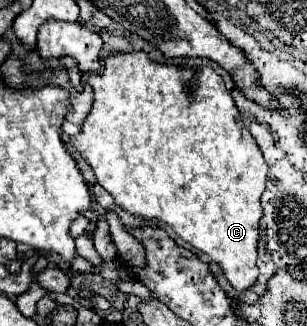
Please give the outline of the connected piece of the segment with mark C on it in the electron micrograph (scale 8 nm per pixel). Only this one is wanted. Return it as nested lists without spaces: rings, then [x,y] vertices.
[[[111,51],[105,57],[103,71],[91,73],[89,83],[95,91],[95,103],[93,103],[91,113],[83,121],[81,131],[71,137],[71,143],[89,161],[91,169],[95,171],[97,183],[105,191],[109,191],[115,197],[115,205],[123,207],[127,213],[149,219],[149,221],[159,221],[159,223],[171,225],[183,241],[191,243],[199,251],[207,253],[213,261],[217,261],[221,265],[225,277],[229,279],[229,283],[235,289],[249,289],[257,281],[257,265],[255,265],[255,261],[257,261],[257,237],[259,237],[259,219],[263,215],[259,199],[265,191],[267,165],[265,165],[265,159],[263,159],[261,149],[257,147],[253,135],[249,133],[249,129],[245,129],[245,125],[241,121],[241,113],[239,113],[231,93],[225,89],[221,75],[217,75],[215,69],[211,69],[211,67],[189,69],[189,67],[177,67],[177,65],[167,65],[167,63],[155,63],[149,59],[149,55],[145,51],[131,51],[131,53]]]

